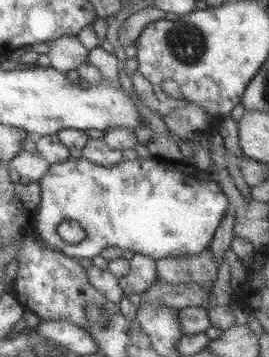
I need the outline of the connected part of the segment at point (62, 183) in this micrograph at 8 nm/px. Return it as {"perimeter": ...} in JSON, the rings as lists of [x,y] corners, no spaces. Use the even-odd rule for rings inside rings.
{"perimeter":[[[70,156],[66,162],[53,164],[50,167],[50,172],[42,178],[40,184],[43,191],[43,203],[41,211],[39,212],[37,232],[44,238],[44,240],[52,244],[52,246],[56,246],[56,248],[58,248],[59,251],[62,251],[66,256],[77,260],[79,260],[79,258],[92,259],[94,256],[98,256],[98,254],[100,255],[103,248],[108,248],[109,246],[117,246],[123,251],[130,250],[130,252],[134,252],[139,255],[146,255],[156,260],[168,257],[195,255],[196,253],[202,252],[206,247],[210,247],[213,242],[218,240],[219,233],[217,228],[220,226],[220,221],[224,216],[224,211],[229,203],[227,196],[222,192],[222,189],[220,189],[220,183],[218,183],[218,181],[214,181],[214,179],[210,177],[210,173],[203,172],[202,170],[201,172],[198,172],[198,170],[192,170],[192,164],[182,166],[179,169],[178,166],[176,166],[176,170],[172,170],[172,163],[167,164],[166,161],[163,162],[163,159],[160,160],[158,158],[144,159],[137,157],[134,160],[127,160],[123,158],[122,161],[114,166],[104,166],[96,164],[95,162],[92,162],[84,157],[76,159]],[[64,220],[78,221],[78,224],[80,224],[80,226],[82,226],[85,230],[86,237],[83,241],[78,244],[70,244],[64,241],[64,238],[58,234],[58,226],[60,226]]]}

